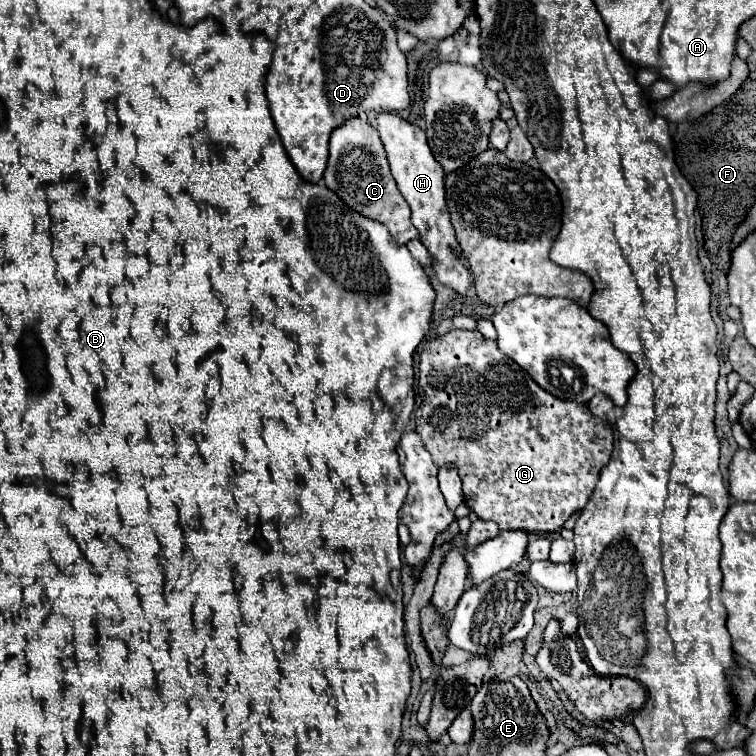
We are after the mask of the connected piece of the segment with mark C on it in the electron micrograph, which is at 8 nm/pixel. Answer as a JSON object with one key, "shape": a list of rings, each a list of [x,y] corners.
{"shape":[[[355,116],[331,134],[325,184],[333,192],[337,192],[339,198],[355,212],[385,224],[399,244],[407,244],[409,240],[419,238],[417,228],[409,220],[409,206],[391,176],[379,132],[367,122],[367,118]]]}

